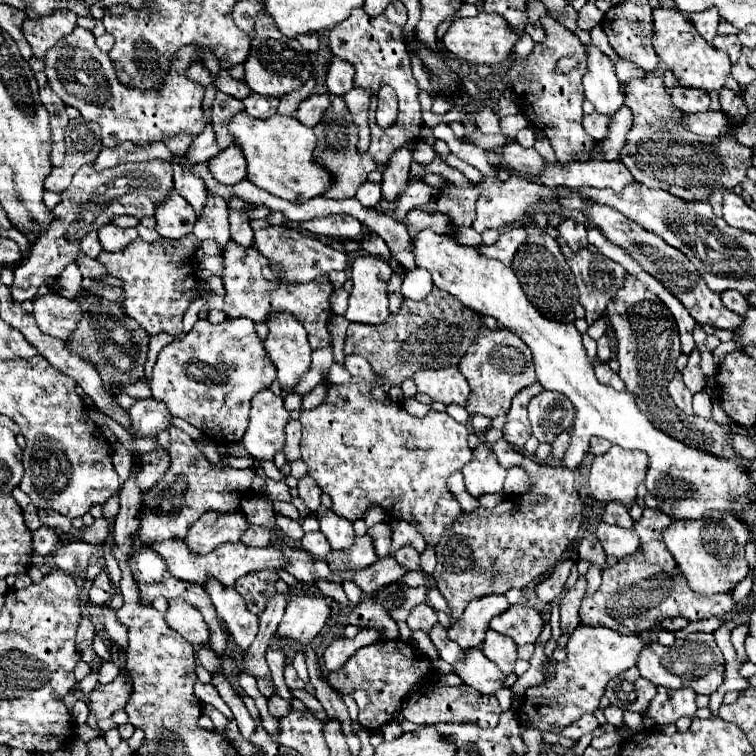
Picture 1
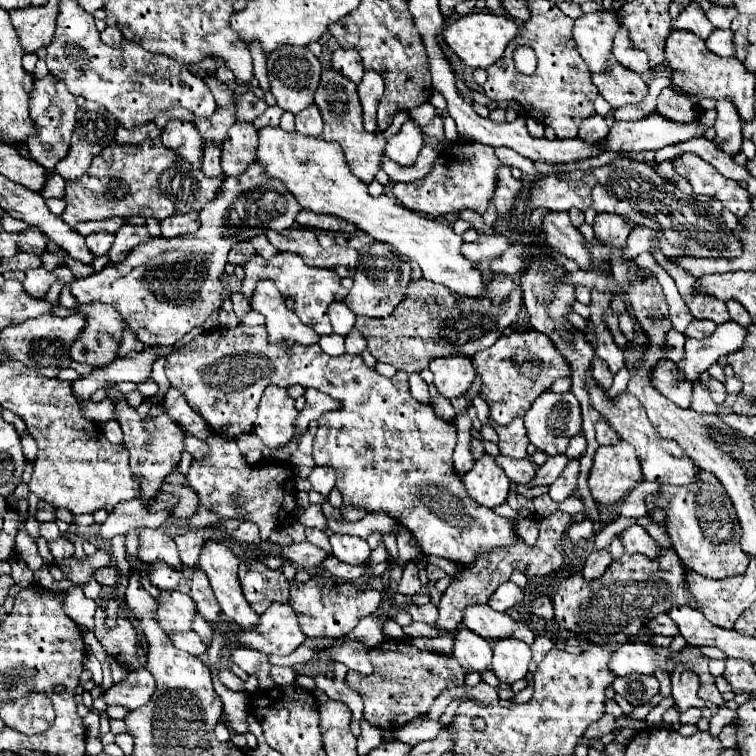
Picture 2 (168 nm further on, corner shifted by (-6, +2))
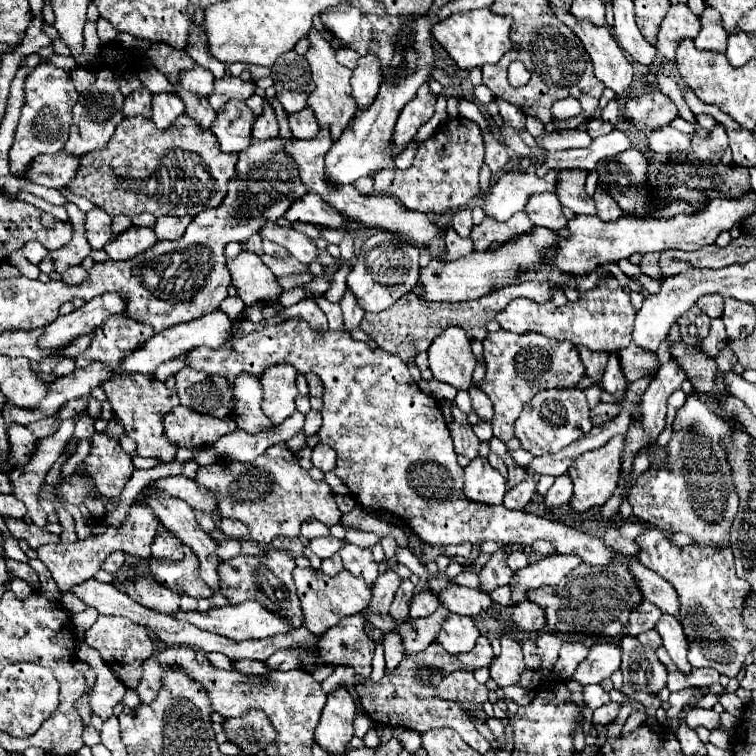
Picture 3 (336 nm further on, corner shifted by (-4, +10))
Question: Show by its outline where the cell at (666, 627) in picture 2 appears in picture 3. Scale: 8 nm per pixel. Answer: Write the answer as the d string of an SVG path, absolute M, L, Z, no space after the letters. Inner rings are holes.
M643 600L629 616L629 626L625 628L625 634L637 636L641 632L647 632L651 628L655 628L655 624L659 622L659 616L663 616L663 612L659 608L655 608L655 604Z

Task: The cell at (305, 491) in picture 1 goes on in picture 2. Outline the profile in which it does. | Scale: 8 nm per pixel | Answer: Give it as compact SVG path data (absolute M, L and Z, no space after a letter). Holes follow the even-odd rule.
M317 466L311 474L309 474L309 482L313 486L315 492L329 496L329 492L335 486L335 470L329 466Z

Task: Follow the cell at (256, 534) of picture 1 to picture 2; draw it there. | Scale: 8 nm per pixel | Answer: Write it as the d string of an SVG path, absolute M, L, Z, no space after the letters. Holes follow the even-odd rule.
M241 522L239 528L231 534L231 538L237 540L237 542L241 542L241 544L261 544L257 526L249 524L249 522Z

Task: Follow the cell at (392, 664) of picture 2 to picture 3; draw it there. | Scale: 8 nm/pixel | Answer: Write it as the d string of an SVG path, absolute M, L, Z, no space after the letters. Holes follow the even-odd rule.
M485 636L479 637L477 646L471 652L459 655L449 655L438 642L434 641L424 651L405 655L395 670L385 672L381 682L373 682L371 678L363 678L357 674L355 690L359 694L359 702L365 710L365 714L377 724L391 726L391 728L407 726L407 728L417 730L419 734L423 734L431 728L449 726L449 728L457 730L471 748L485 754L491 748L489 742L475 730L475 724L469 720L469 716L457 704L441 702L435 696L435 688L437 679L448 676L457 670L474 672L477 668L488 668L493 658L492 646ZM457 662L459 662L459 668L457 668Z

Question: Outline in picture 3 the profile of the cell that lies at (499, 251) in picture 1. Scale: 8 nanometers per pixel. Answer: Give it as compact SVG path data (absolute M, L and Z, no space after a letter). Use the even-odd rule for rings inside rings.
M453 228L445 230L445 246L447 246L447 254L445 260L457 260L461 256L467 256L469 252L473 252L473 244L471 238L459 238Z

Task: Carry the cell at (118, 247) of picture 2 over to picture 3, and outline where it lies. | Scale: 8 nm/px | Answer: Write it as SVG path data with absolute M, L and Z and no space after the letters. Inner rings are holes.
M131 226L125 232L121 232L115 240L107 242L105 252L111 260L129 260L139 252L147 250L153 242L157 242L157 236L151 228Z

